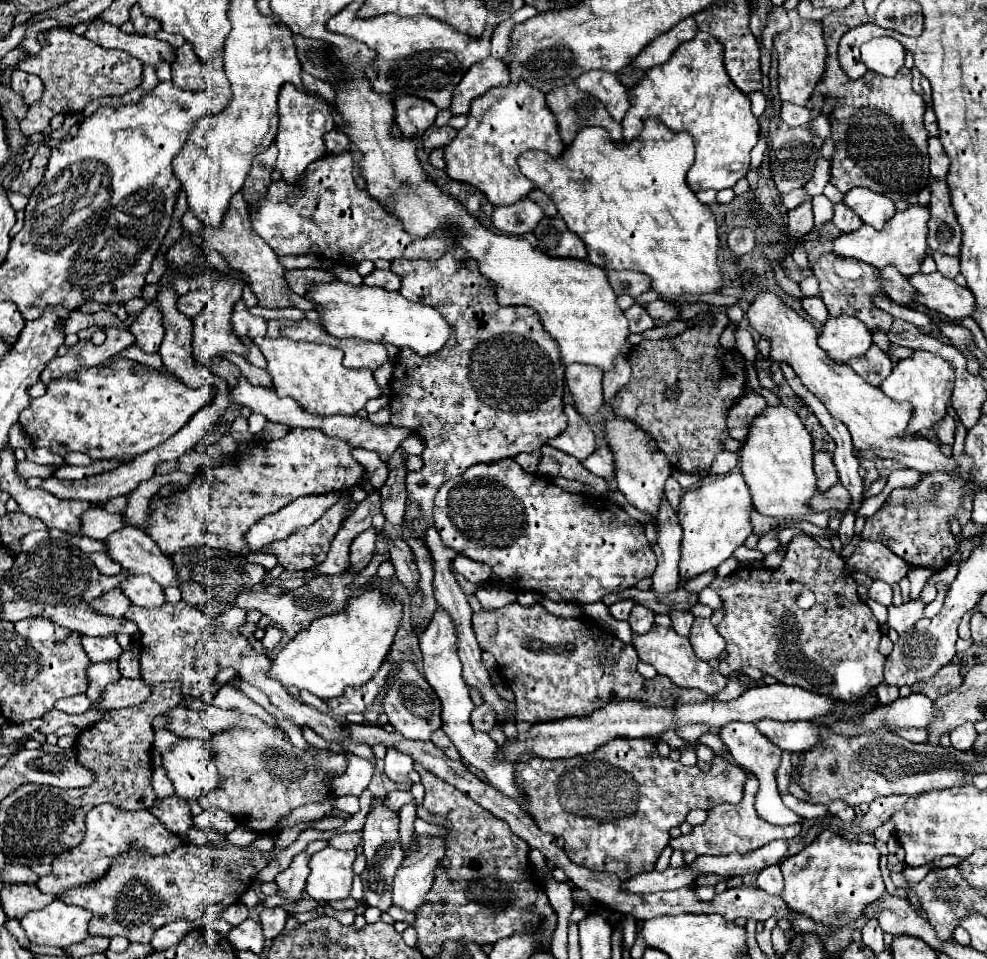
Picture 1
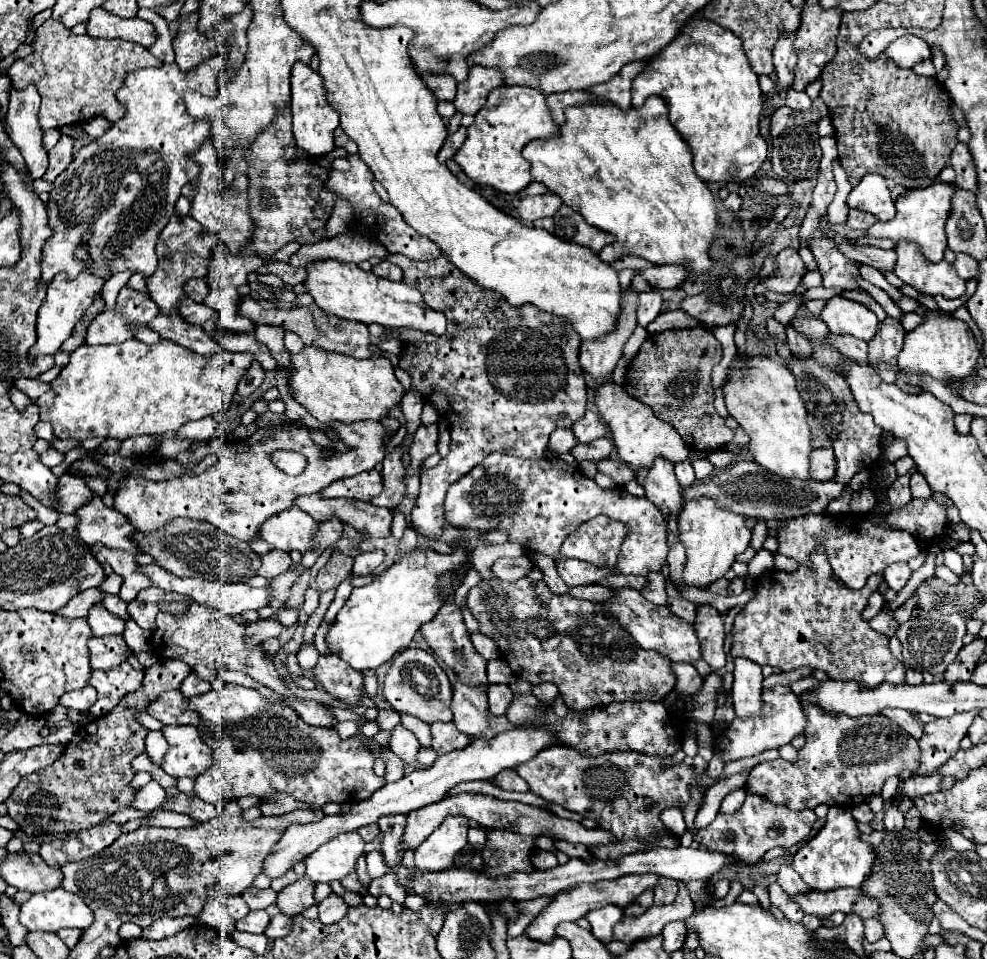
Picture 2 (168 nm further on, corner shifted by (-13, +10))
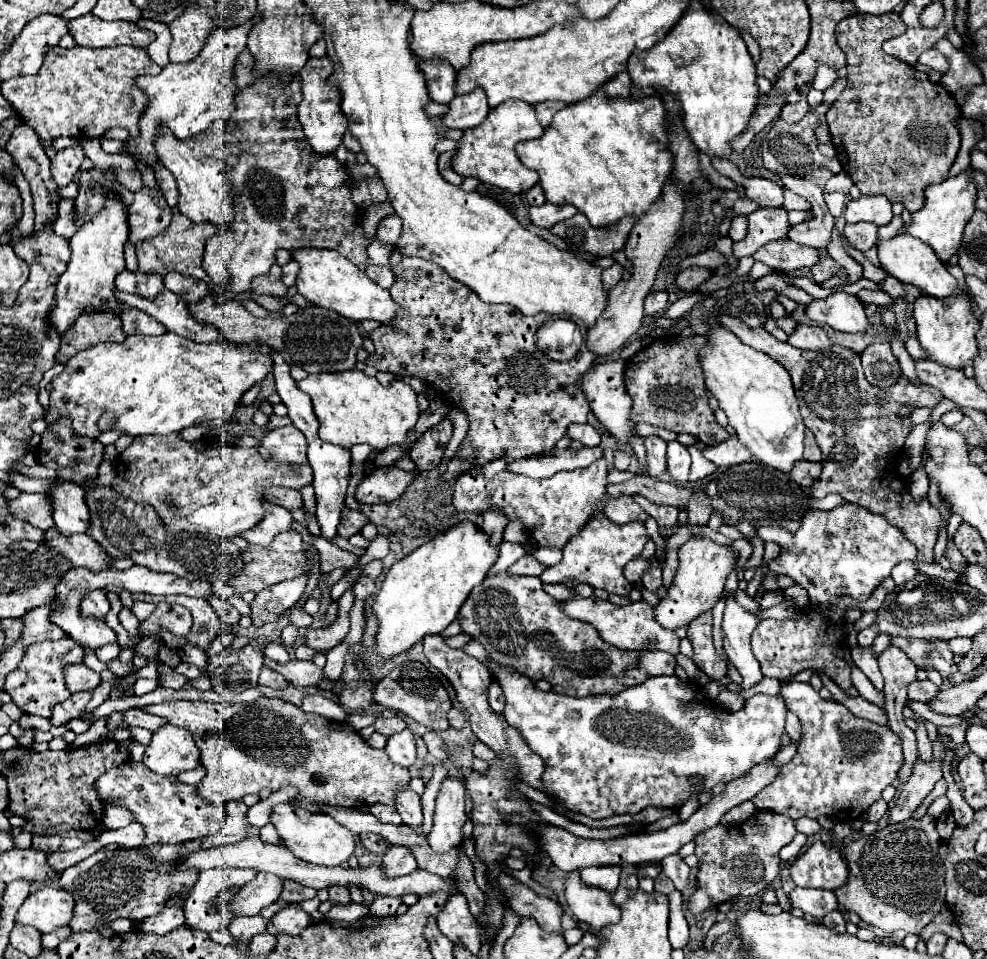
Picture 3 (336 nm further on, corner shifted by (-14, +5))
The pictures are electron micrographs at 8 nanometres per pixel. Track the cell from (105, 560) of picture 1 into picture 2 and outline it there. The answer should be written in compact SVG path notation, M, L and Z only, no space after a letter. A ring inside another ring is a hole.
M109 575L109 577L103 581L101 591L103 591L103 593L117 595L117 593L119 593L119 589L121 589L121 585L123 585L123 579L121 579L119 575Z

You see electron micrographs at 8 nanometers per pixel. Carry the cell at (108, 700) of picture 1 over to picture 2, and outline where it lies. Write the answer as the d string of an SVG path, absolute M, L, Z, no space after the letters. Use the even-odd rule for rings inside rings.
M123 661L123 665L117 665L115 669L97 671L91 669L91 681L89 685L97 689L97 701L91 707L91 713L95 717L101 717L109 713L127 693L137 691L141 687L143 673L135 671L129 661Z

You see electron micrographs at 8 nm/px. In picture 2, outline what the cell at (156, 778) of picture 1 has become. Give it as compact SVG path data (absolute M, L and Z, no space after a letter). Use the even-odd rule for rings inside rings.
M149 781L143 789L135 793L135 799L131 801L129 807L137 811L153 811L161 807L163 799L165 799L165 791L155 781Z

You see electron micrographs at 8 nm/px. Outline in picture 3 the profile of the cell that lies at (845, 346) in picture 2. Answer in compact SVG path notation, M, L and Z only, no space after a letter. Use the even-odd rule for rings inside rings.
M798 324L794 334L790 334L788 344L802 348L802 350L824 350L834 346L832 338L828 336L828 332L820 326L806 326L806 324Z

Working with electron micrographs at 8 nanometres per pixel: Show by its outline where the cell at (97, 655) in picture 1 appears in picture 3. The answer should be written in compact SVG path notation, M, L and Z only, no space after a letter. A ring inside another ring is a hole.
M92 590L84 596L82 604L80 604L80 612L84 614L84 618L98 618L104 620L106 614L110 610L110 604L106 600L104 590Z

